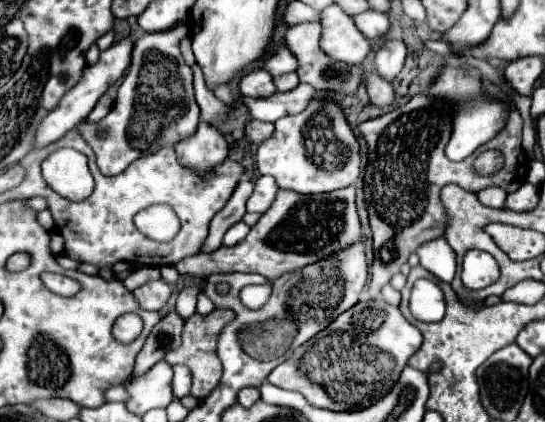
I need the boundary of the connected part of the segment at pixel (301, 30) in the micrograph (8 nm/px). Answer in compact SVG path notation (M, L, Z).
M317 21L313 23L297 23L287 27L285 31L285 45L287 49L295 55L299 67L297 67L297 75L303 83L313 85L317 91L339 91L339 93L353 93L359 85L361 85L361 67L347 67L343 63L335 63L331 59L327 59L327 55L323 55L321 47L319 47L319 35L321 35L321 27Z

